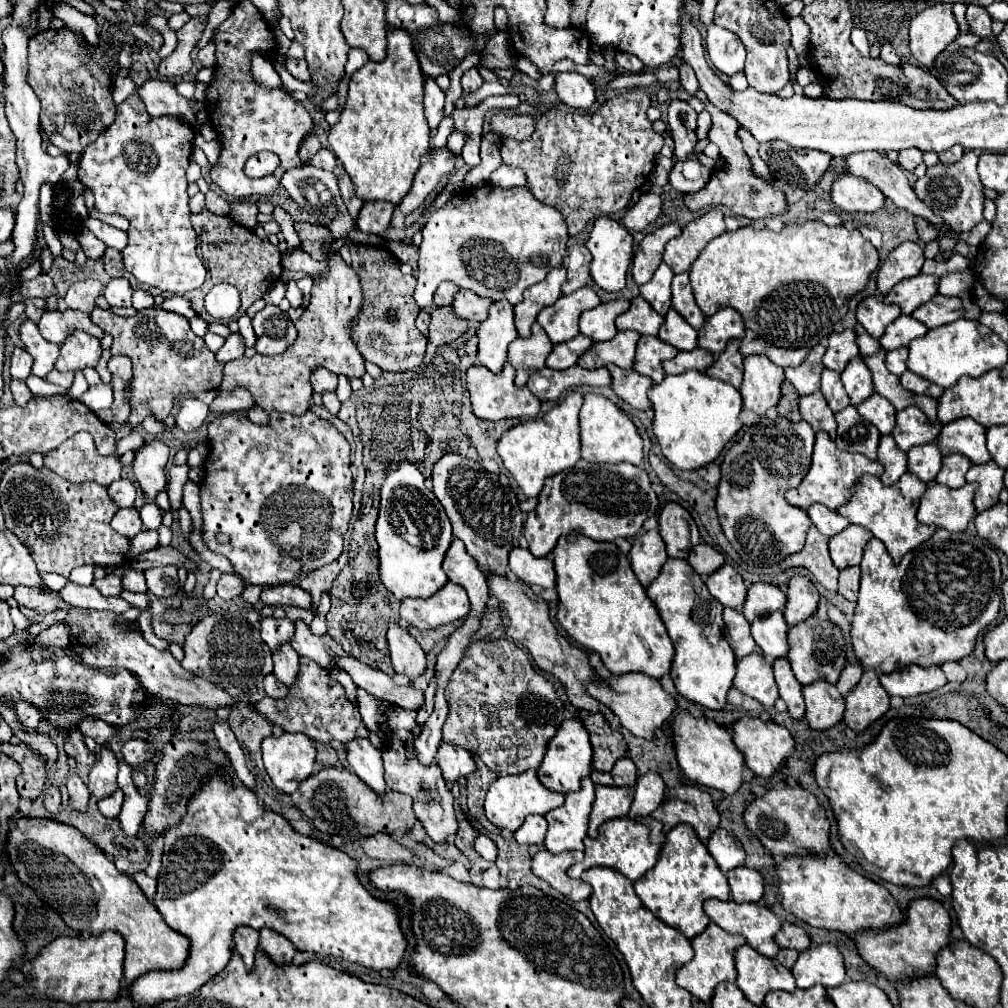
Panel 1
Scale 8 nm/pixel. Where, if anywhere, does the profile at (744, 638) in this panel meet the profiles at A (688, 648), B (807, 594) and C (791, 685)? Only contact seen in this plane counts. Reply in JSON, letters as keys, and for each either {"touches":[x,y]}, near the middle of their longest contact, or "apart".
{"A":{"touches":[726,636]},"B":"apart","C":"apart"}

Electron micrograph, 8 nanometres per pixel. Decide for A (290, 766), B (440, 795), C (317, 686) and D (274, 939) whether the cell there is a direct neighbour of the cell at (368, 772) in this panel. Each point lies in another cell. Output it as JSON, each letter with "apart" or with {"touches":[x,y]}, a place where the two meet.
{"A":"apart","B":{"touches":[383,770]},"C":{"touches":[352,739]},"D":"apart"}

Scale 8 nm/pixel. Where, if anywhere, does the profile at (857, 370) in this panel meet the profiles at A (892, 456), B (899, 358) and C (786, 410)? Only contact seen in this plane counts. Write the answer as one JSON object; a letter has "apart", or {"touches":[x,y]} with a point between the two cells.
{"A":"apart","B":"apart","C":"apart"}

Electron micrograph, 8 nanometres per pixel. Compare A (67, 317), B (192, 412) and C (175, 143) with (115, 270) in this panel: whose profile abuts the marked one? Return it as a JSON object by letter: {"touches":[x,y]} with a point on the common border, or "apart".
{"A":"apart","B":"apart","C":{"touches":[122,261]}}

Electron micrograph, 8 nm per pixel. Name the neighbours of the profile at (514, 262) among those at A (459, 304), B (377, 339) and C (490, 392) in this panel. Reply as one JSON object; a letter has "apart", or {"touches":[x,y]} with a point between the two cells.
{"A":{"touches":[477,293]},"B":{"touches":[412,293]},"C":"apart"}

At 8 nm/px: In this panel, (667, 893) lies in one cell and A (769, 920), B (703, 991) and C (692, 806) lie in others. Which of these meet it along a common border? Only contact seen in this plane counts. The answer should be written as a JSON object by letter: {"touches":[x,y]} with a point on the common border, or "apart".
{"A":{"touches":[708,899]},"B":{"touches":[702,931]},"C":{"touches":[692,828]}}

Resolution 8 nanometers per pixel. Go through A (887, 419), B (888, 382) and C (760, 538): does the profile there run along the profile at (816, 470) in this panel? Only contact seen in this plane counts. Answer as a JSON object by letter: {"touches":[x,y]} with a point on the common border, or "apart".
{"A":"apart","B":"apart","C":{"touches":[801,480]}}

